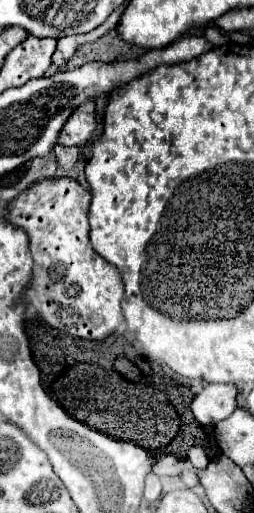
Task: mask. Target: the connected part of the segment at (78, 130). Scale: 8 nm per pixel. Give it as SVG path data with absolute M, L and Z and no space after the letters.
M86 101L72 113L72 119L68 119L68 125L60 131L58 143L60 145L84 145L96 129L96 119L94 119L94 103Z

